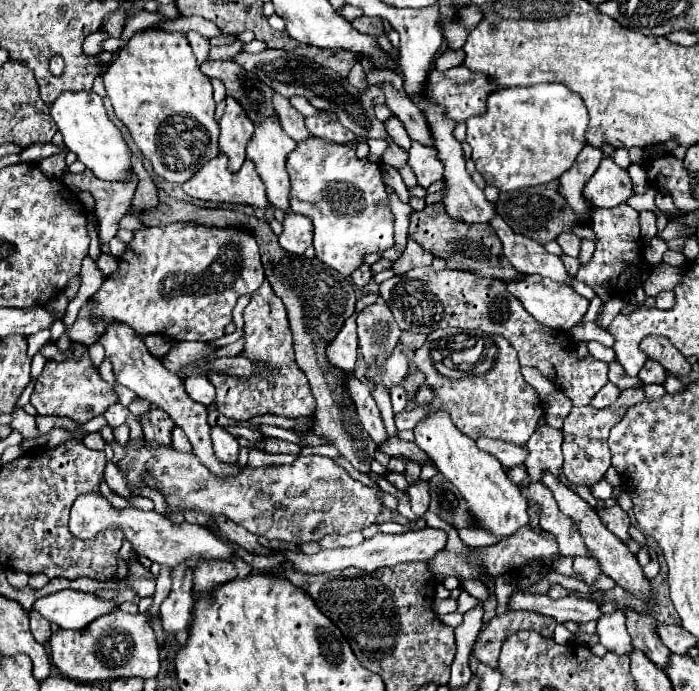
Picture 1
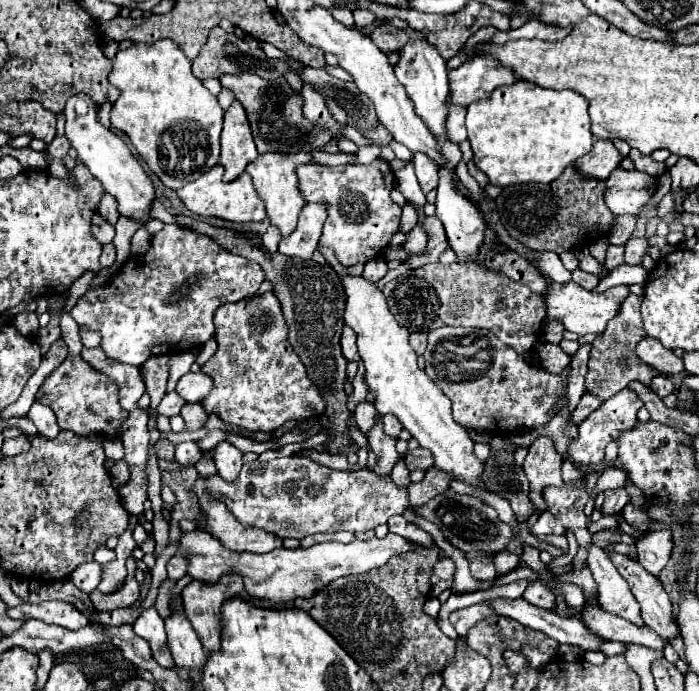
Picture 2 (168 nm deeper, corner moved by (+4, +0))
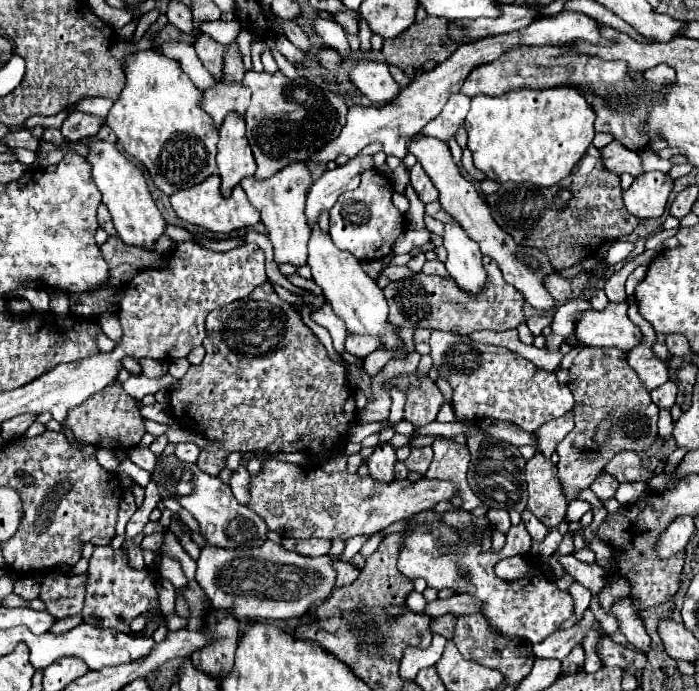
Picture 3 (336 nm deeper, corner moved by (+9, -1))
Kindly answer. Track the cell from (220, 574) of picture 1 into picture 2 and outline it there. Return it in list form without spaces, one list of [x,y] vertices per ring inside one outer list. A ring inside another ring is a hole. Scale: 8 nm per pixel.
[[[223,574],[215,584],[193,580],[183,588],[181,598],[185,614],[207,652],[219,650],[221,604],[233,596],[239,596],[241,592],[243,592],[241,574]]]

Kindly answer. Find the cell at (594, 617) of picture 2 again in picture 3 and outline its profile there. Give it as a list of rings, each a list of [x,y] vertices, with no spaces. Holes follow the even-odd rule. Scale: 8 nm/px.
[[[588,609],[584,615],[584,621],[576,623],[574,627],[566,629],[566,631],[554,631],[548,639],[544,639],[542,643],[532,645],[532,653],[536,659],[564,659],[574,645],[582,643],[586,631],[590,627],[600,627],[600,623],[596,621],[596,617],[592,615],[592,611]]]

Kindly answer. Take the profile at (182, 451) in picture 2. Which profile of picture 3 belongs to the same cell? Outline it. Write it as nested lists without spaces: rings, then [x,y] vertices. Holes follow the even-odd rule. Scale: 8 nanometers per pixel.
[[[180,443],[176,445],[174,449],[174,455],[186,463],[196,463],[198,455],[200,455],[200,449],[194,445],[194,443]]]

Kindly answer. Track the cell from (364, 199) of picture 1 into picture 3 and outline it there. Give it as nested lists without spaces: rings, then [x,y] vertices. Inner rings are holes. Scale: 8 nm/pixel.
[[[374,169],[364,171],[360,187],[340,195],[336,205],[330,209],[330,237],[334,245],[350,251],[360,261],[386,257],[406,227],[404,215],[392,203],[392,193],[392,181],[386,175],[378,175]]]

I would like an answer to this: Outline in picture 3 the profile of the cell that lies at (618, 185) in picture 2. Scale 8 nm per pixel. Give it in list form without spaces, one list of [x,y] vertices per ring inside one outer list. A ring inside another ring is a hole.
[[[660,171],[644,173],[624,191],[624,205],[638,219],[658,219],[666,209],[672,187],[674,179],[670,175]]]

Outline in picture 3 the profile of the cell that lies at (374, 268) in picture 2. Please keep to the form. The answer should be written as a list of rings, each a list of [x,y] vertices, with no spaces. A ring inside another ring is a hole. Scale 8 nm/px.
[[[388,267],[388,269],[384,269],[382,273],[380,273],[380,277],[378,277],[378,287],[380,289],[384,289],[390,281],[398,281],[398,279],[404,279],[404,277],[410,277],[410,275],[414,275],[414,271],[410,271],[408,267]]]

